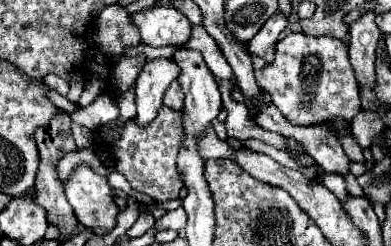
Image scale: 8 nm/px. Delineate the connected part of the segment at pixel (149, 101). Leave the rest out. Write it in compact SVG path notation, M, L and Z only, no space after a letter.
M151 59L145 63L135 81L137 93L137 123L147 125L157 115L163 93L173 79L179 77L179 65L171 59Z

